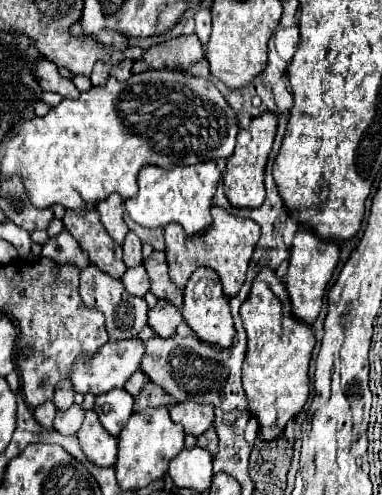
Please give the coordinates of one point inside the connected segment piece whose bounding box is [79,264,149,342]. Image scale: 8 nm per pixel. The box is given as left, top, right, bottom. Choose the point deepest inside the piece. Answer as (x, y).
(125, 315)

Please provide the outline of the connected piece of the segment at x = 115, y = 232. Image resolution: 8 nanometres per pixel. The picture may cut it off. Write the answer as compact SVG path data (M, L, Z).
M111 194L101 204L97 204L97 210L101 214L101 222L107 230L107 234L121 244L125 240L125 234L129 232L125 220L123 220L123 198L119 194Z

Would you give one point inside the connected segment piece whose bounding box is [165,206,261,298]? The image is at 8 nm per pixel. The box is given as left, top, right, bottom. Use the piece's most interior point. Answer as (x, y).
(227, 250)

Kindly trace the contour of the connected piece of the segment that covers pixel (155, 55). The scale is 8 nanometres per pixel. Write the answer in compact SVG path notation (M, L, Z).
M181 34L177 38L171 38L163 44L157 44L157 46L151 46L149 50L145 50L145 54L139 60L135 60L131 70L133 70L133 74L147 72L147 70L161 68L161 66L187 70L201 56L203 56L203 46L201 46L197 34L189 34L189 36Z

